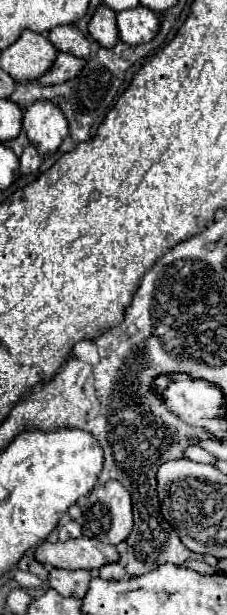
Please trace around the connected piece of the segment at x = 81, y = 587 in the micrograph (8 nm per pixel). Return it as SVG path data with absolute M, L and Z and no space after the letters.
M51 569L49 571L49 585L63 597L79 597L83 599L89 591L89 571L65 571L65 569Z

